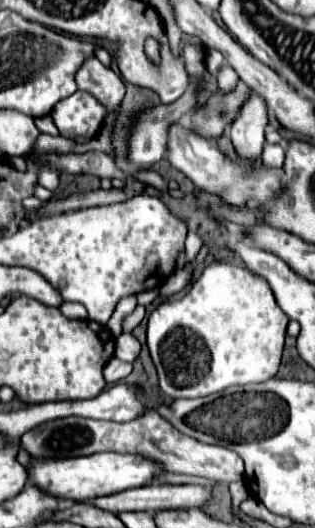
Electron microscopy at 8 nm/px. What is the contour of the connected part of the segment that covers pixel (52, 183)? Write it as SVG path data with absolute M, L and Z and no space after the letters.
M43 170L41 174L39 174L39 184L43 186L43 188L47 188L47 190L55 190L57 186L59 186L59 174L55 174L53 170Z

